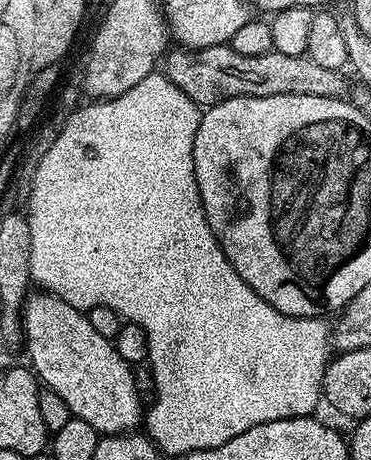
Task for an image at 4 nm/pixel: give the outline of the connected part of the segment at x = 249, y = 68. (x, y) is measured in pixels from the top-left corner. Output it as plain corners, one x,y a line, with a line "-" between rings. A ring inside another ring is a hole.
230,45
213,46
203,50
174,48
165,55
160,66
188,100
200,108
209,108
224,100
240,96
328,96
341,98
347,92
346,82
337,70
323,68
306,54
284,56
284,52
269,50
264,56
240,56

